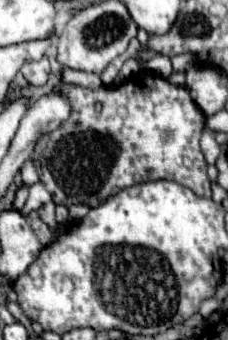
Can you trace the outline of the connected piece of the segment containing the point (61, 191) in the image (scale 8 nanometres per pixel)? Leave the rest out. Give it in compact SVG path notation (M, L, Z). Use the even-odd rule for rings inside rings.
M140 71L136 77L124 81L124 85L118 87L102 85L98 91L92 91L60 83L54 87L54 91L68 93L72 99L72 115L56 131L40 137L34 151L34 165L40 173L40 181L46 185L56 205L70 207L82 203L88 207L98 207L102 201L126 187L158 179L184 185L200 197L212 197L210 181L206 175L206 161L200 151L204 115L200 115L200 109L196 103L192 103L186 87L174 87L158 75L144 75L144 71ZM94 103L102 103L102 111L96 111Z

